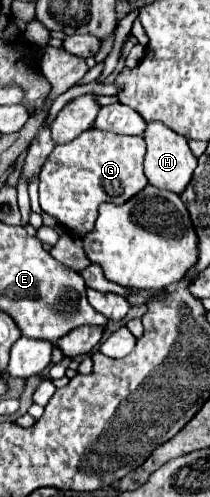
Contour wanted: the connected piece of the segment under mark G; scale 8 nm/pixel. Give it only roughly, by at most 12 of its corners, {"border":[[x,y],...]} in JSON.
{"border":[[96,128],[58,144],[40,206],[72,234],[146,184],[142,136]]}

